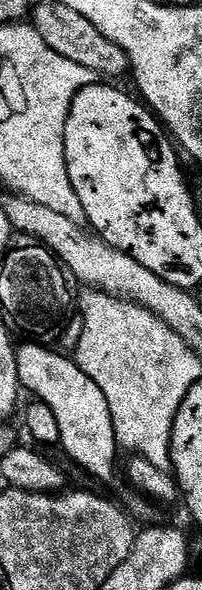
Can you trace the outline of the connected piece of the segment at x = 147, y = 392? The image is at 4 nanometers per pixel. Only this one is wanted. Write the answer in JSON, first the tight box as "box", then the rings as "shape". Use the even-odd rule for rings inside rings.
{"box":[76,294,178,472],"shape":[[[102,294],[91,304],[82,308],[86,325],[78,340],[76,361],[83,372],[103,390],[111,411],[112,426],[119,447],[136,456],[148,458],[152,466],[170,472],[174,467],[170,457],[170,439],[174,429],[174,419],[178,412],[168,412],[168,390],[166,390],[166,352],[162,352],[162,328],[166,325],[158,316],[133,302]]]}

